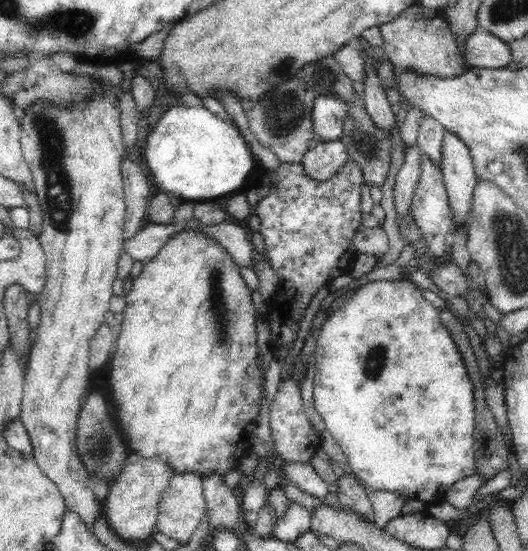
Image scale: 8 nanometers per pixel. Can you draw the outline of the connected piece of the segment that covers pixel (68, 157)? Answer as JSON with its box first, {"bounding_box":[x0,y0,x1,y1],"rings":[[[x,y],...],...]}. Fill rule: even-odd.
{"bounding_box":[19,94,128,533],"rings":[[[105,94],[105,96],[91,96],[90,100],[83,105],[77,105],[73,109],[63,109],[63,107],[53,106],[53,103],[39,102],[33,104],[33,106],[25,109],[25,117],[20,123],[22,134],[20,136],[20,145],[22,146],[22,154],[24,160],[29,167],[33,179],[34,193],[38,196],[38,203],[42,210],[42,223],[43,228],[40,232],[38,239],[42,244],[42,250],[46,257],[46,279],[45,286],[38,294],[38,302],[40,302],[40,321],[36,326],[35,338],[30,350],[30,358],[27,360],[27,370],[24,376],[24,393],[21,400],[21,412],[19,414],[19,420],[21,420],[29,439],[31,439],[32,454],[31,457],[35,463],[40,466],[40,469],[56,486],[64,496],[66,508],[71,513],[79,516],[79,519],[85,523],[85,527],[94,533],[96,528],[96,519],[102,513],[102,503],[99,502],[95,492],[89,490],[88,483],[90,476],[84,468],[84,464],[81,463],[80,454],[78,454],[76,446],[77,438],[77,420],[79,418],[81,404],[80,400],[88,389],[89,380],[91,378],[91,369],[88,363],[88,348],[89,341],[93,338],[93,335],[97,332],[99,326],[101,326],[105,320],[105,315],[109,313],[109,300],[113,296],[111,289],[112,282],[117,276],[117,261],[121,252],[123,252],[124,244],[122,234],[124,231],[124,218],[126,215],[126,202],[124,199],[124,186],[122,183],[122,172],[120,164],[122,158],[127,157],[128,147],[123,144],[123,137],[121,136],[120,125],[120,113],[117,109],[117,99],[114,98],[114,94]]]}

